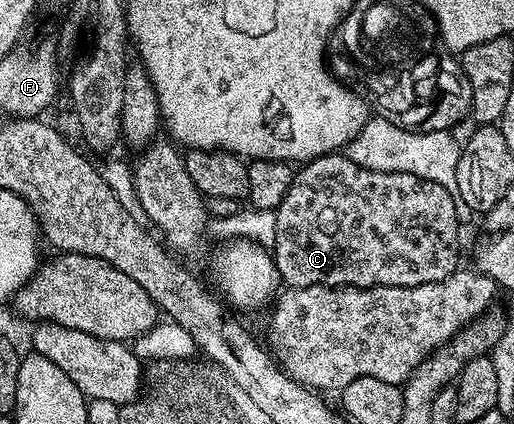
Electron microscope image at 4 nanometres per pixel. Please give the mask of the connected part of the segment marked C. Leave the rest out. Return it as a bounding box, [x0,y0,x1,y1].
[271,152,461,288]

